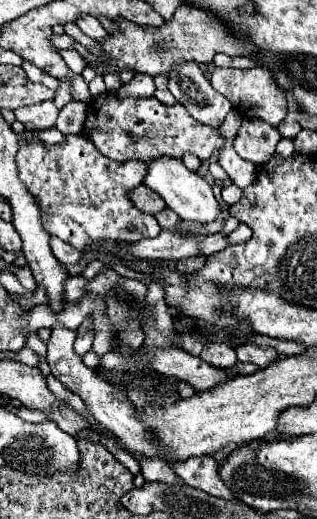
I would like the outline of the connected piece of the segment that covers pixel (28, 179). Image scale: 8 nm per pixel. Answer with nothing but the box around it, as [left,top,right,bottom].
[16,135,162,251]

